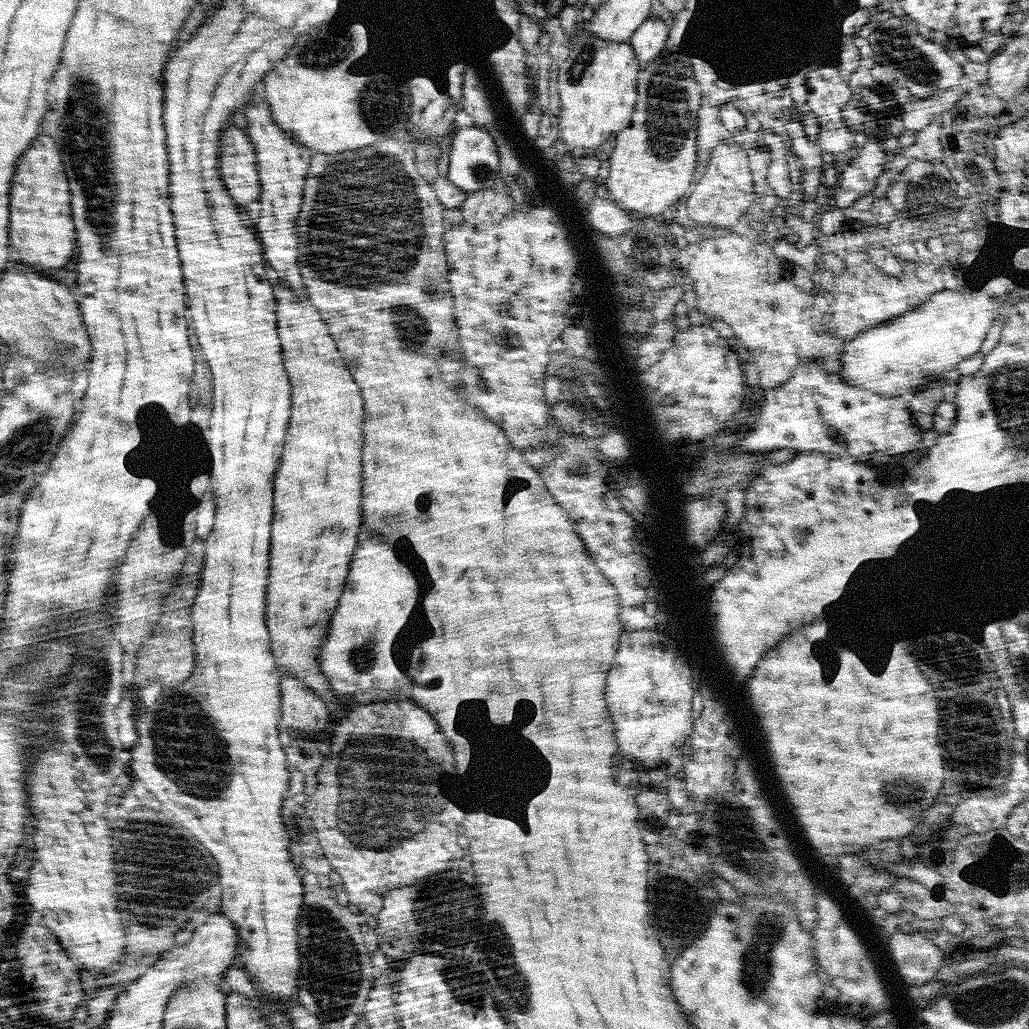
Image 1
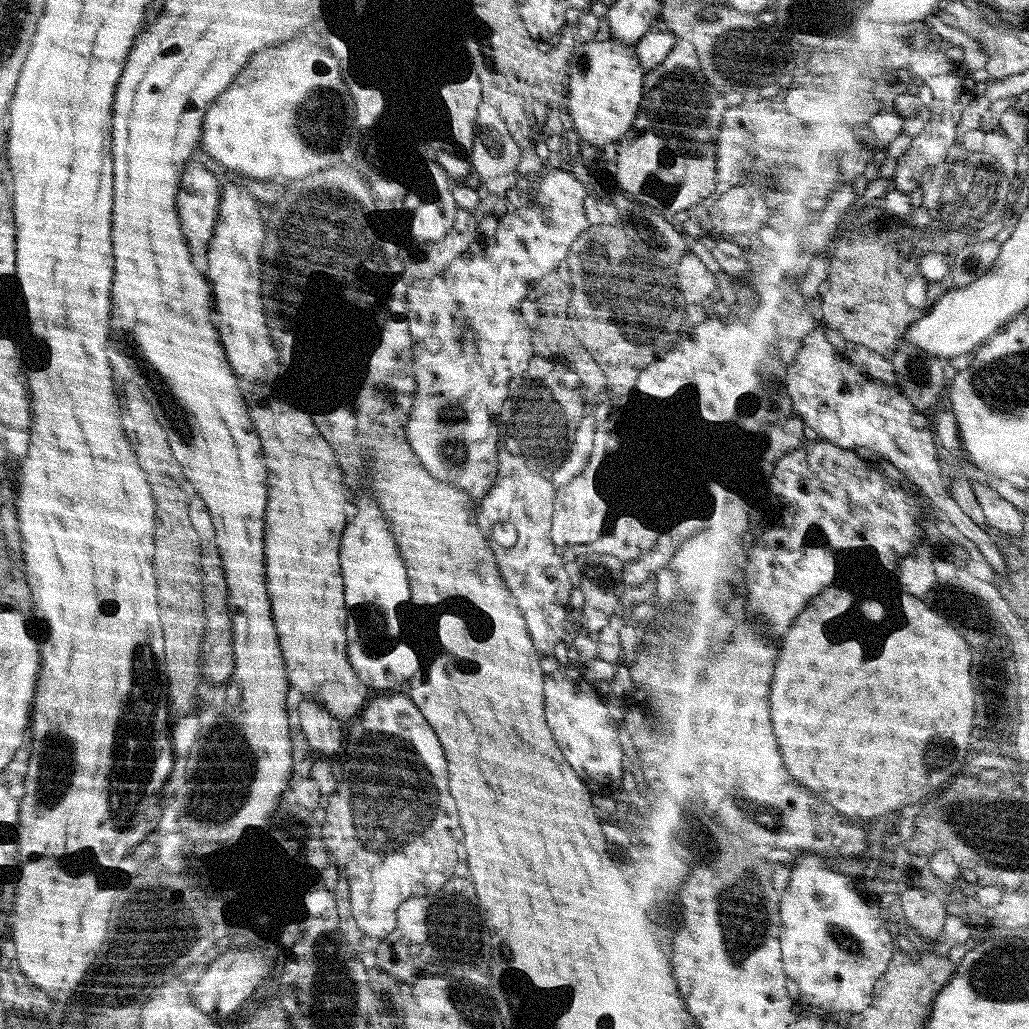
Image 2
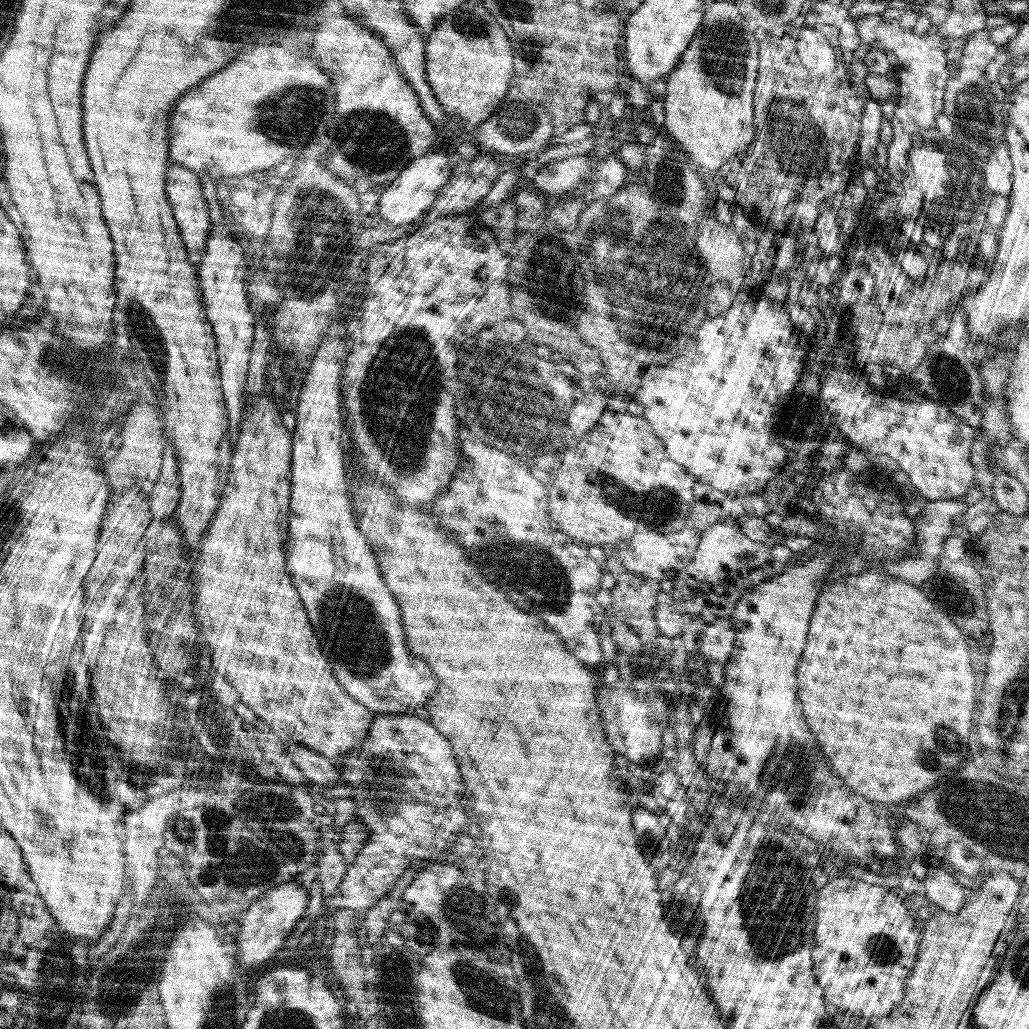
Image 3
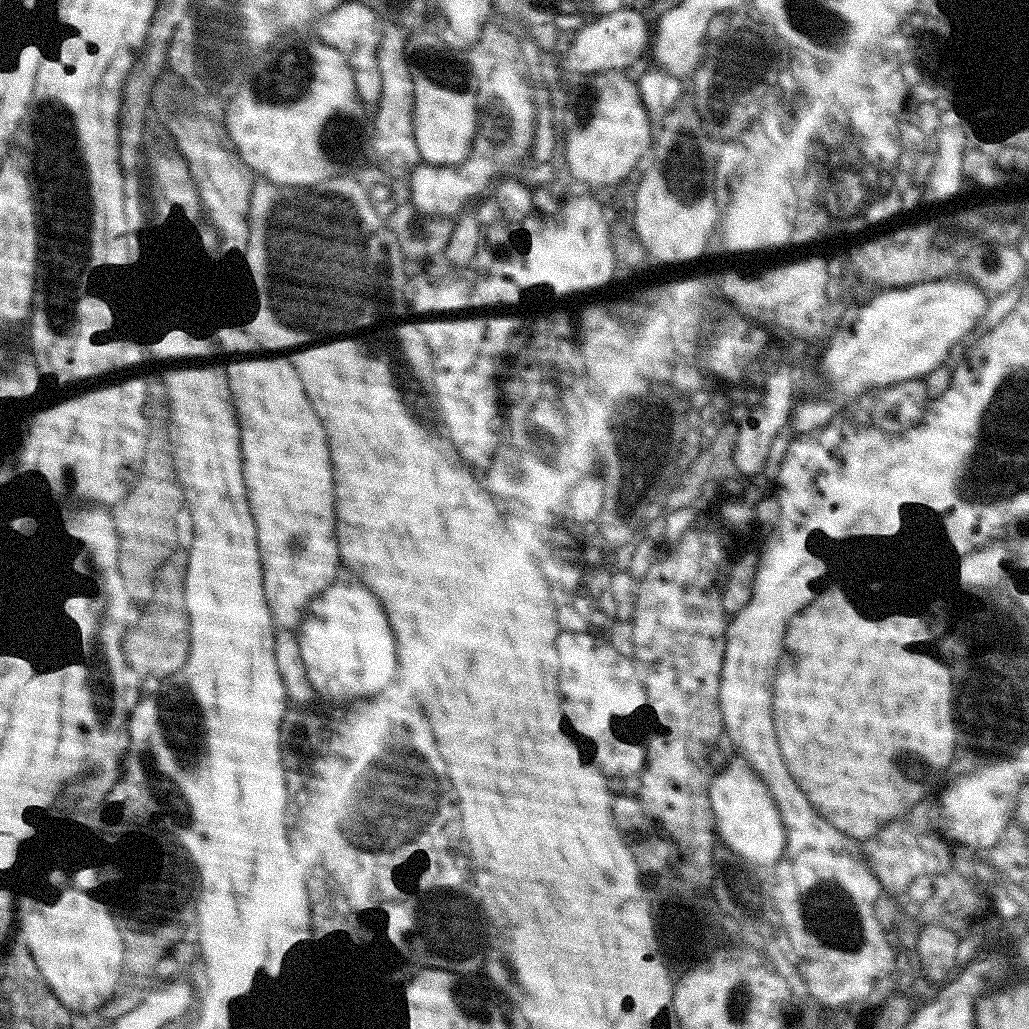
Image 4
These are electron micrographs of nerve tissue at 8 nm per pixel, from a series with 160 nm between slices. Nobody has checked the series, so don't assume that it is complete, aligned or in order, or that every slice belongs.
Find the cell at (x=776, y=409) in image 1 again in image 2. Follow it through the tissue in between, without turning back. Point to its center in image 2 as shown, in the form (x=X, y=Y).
(x=843, y=407)

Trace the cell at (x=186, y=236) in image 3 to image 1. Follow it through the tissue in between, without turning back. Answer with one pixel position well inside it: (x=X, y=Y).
(x=240, y=172)

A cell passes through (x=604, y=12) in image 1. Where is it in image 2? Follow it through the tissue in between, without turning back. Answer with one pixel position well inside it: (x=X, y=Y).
(x=629, y=20)

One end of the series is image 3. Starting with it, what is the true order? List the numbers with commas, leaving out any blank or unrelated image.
3, 2, 1, 4

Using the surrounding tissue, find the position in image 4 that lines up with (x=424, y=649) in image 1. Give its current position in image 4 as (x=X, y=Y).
(x=407, y=648)

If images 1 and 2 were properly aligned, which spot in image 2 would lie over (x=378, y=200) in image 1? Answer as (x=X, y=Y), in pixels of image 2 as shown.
(x=339, y=235)

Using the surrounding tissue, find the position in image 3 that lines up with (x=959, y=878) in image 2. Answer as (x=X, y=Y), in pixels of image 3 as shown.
(x=980, y=872)

